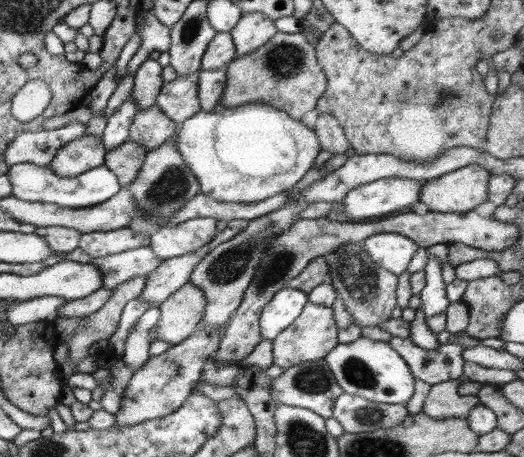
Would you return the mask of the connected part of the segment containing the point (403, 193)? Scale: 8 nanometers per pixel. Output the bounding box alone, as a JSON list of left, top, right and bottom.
[341,178,422,222]

